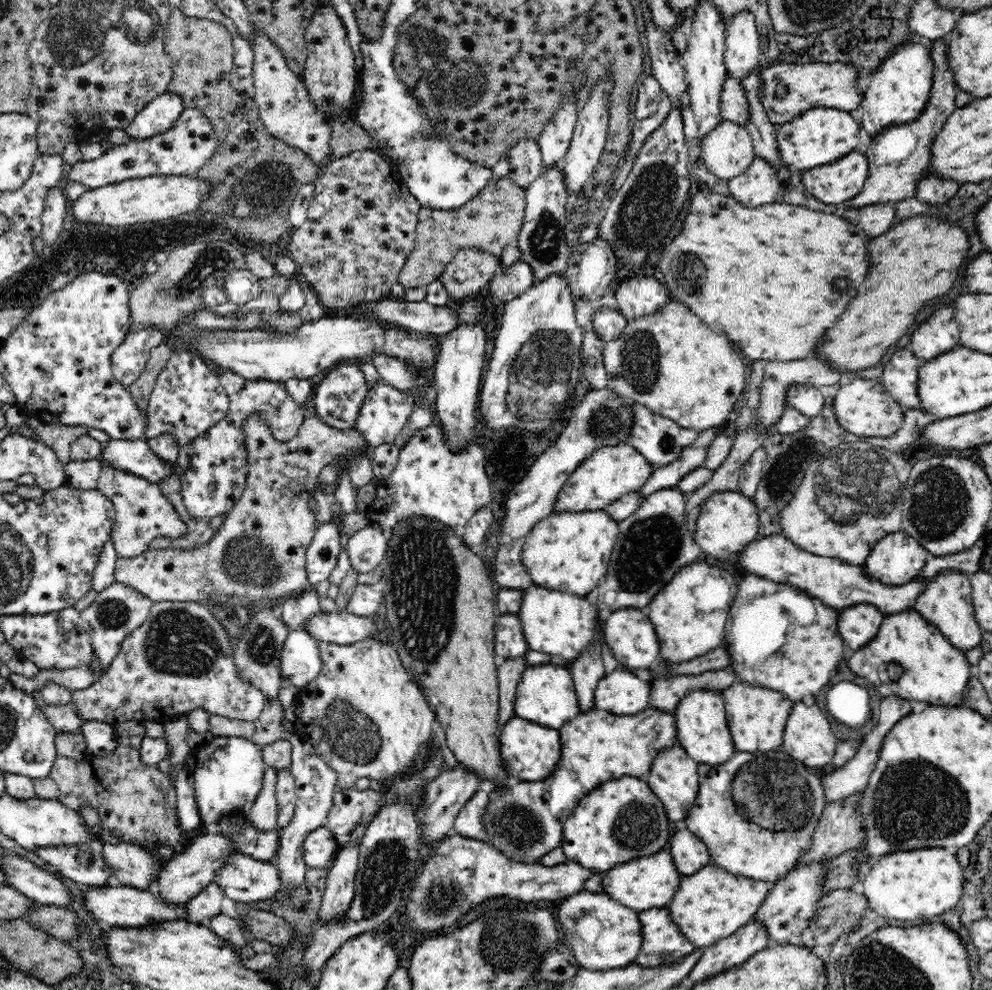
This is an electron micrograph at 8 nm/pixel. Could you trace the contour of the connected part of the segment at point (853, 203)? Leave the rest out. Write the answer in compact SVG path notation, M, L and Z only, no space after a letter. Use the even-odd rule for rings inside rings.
M947 39L936 40L930 48L936 70L934 70L933 84L924 112L921 112L916 120L890 126L872 137L871 146L865 153L870 162L869 178L858 194L846 201L846 208L856 208L856 206L862 208L862 206L878 203L894 204L895 201L914 196L917 184L932 160L932 142L943 128L946 118L957 109L954 100L958 87L954 82L954 74L948 68L947 42Z

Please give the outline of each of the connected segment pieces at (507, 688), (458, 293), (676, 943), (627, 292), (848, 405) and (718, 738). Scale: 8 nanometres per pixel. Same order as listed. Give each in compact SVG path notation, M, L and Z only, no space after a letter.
M524 657L506 659L498 663L497 679L499 688L498 726L503 726L515 716L514 705L517 686L527 662Z
M462 248L439 274L439 279L449 292L449 298L459 302L464 296L485 290L498 270L498 257L479 248Z
M652 908L652 910L644 910L638 914L640 922L642 922L642 948L638 952L634 963L642 967L654 968L660 964L672 964L674 960L682 958L682 956L690 955L694 950L694 946L690 944L690 940L684 940L684 934L680 932L680 928L676 928L676 924L672 924L672 918L668 916L666 908Z
M633 273L613 289L620 312L628 320L634 320L664 308L664 304L670 302L670 296L662 284L644 273Z
M862 378L848 379L840 383L834 398L835 416L840 426L854 436L891 437L902 424L904 408L884 389L885 387L880 382Z
M696 688L688 692L673 711L676 717L677 742L699 764L706 763L711 767L724 764L736 751L732 744L732 734L728 730L724 706L722 691Z

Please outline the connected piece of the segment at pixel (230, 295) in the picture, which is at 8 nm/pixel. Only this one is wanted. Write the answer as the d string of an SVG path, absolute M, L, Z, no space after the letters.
M247 268L234 269L223 279L222 291L226 294L227 300L234 304L252 303L262 295L259 278L256 278Z

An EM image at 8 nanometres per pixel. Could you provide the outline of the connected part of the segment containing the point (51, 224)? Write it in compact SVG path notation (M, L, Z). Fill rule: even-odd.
M62 184L50 188L50 192L48 192L49 200L46 202L41 216L40 235L48 246L52 246L58 240L66 214L66 201L62 199L62 189Z

